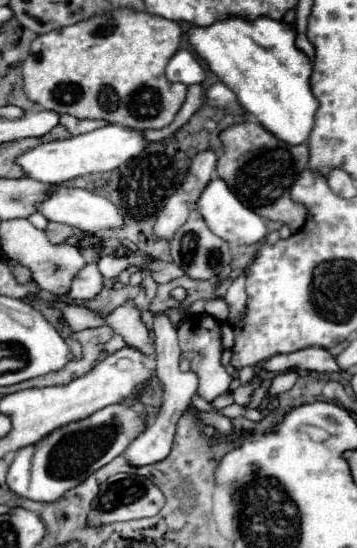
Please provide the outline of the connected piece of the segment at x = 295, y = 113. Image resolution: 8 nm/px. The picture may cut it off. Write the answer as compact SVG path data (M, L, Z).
M232 16L226 20L216 20L204 28L192 24L188 30L188 40L196 54L208 64L208 68L236 94L240 106L248 114L256 116L256 120L266 130L270 130L276 138L292 146L308 142L310 130L314 126L314 112L318 108L318 100L314 98L308 82L312 74L312 60L296 46L296 30L290 24L266 16L256 20Z

